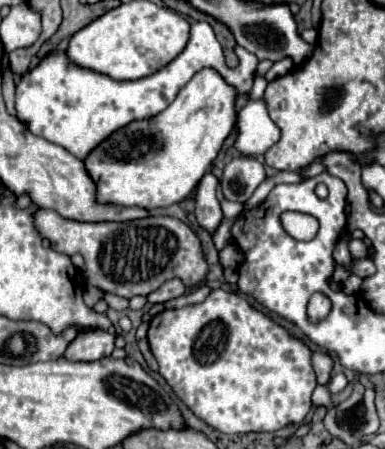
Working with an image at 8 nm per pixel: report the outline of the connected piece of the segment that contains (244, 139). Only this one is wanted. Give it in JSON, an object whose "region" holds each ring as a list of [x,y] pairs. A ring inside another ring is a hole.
{"region":[[[249,100],[239,110],[239,136],[235,148],[245,156],[263,156],[269,146],[277,144],[281,130],[269,118],[263,100]]]}

